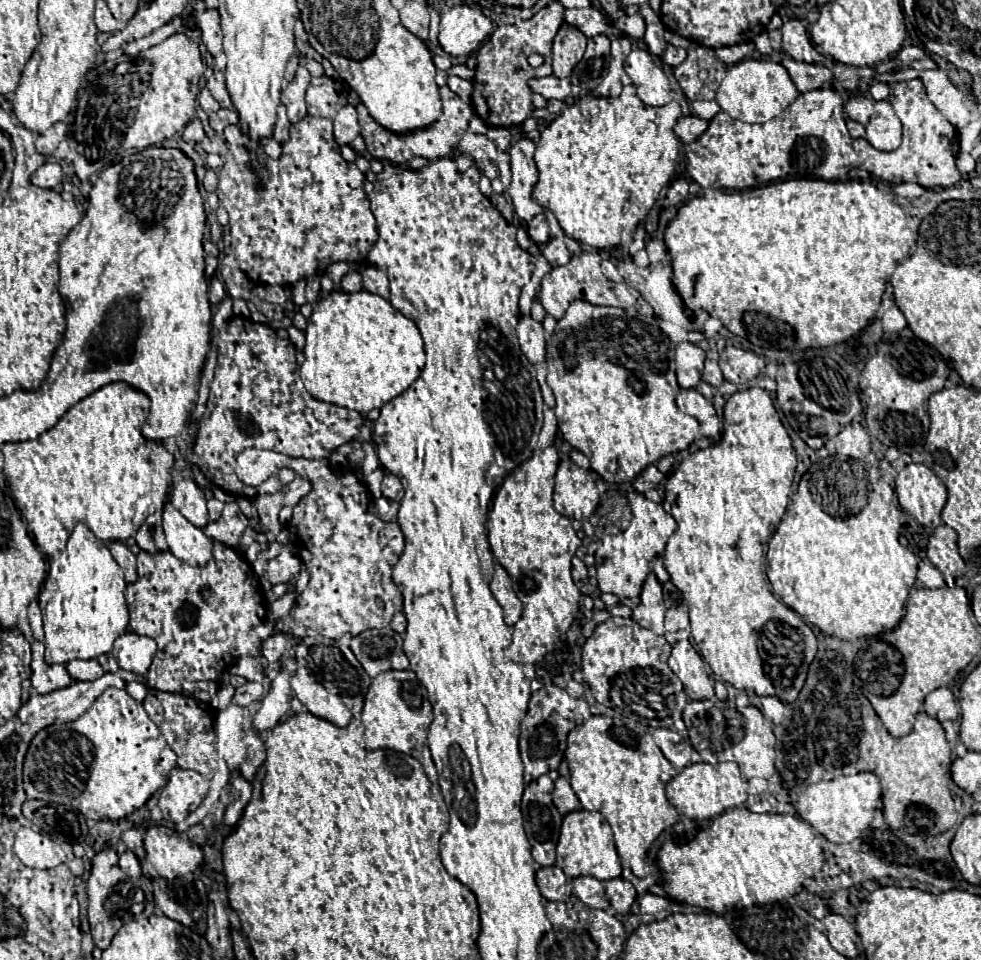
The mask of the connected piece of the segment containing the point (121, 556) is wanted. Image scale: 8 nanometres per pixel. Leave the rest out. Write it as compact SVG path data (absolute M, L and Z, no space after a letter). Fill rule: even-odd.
M114 541L108 545L110 549L110 555L112 559L120 565L120 569L124 569L126 573L126 583L134 583L138 577L136 577L136 557L120 543L120 541Z

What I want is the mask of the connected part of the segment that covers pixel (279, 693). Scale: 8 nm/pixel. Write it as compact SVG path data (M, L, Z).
M286 655L284 667L272 679L270 691L262 697L260 707L252 715L254 731L272 729L282 719L282 715L290 709L290 685L288 685L290 673L292 673L292 655Z

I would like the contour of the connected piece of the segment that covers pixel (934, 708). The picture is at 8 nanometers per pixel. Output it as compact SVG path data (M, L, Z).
M940 687L940 689L932 691L924 701L924 711L928 717L932 717L940 723L958 719L958 707L956 707L954 697L948 687Z

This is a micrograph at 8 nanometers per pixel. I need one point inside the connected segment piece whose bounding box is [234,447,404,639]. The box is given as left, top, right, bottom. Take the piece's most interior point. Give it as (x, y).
(351, 589)

